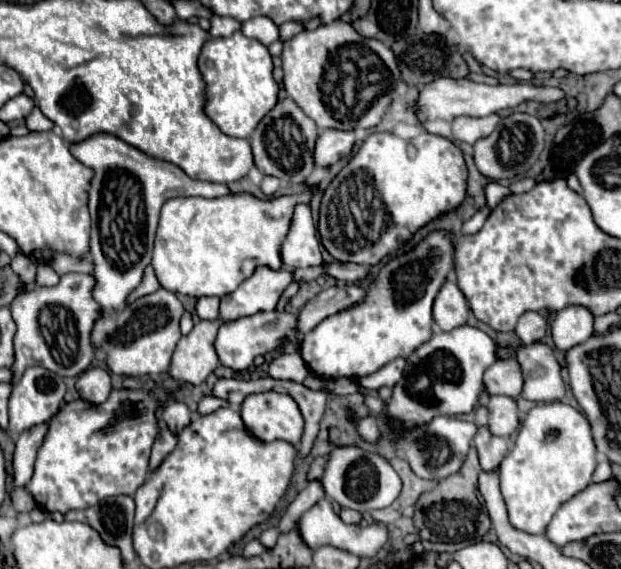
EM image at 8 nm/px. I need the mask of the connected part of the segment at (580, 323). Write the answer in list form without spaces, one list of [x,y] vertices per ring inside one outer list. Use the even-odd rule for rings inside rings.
[[[567,306],[557,312],[551,324],[553,342],[559,350],[569,350],[595,334],[593,312],[587,306]]]

